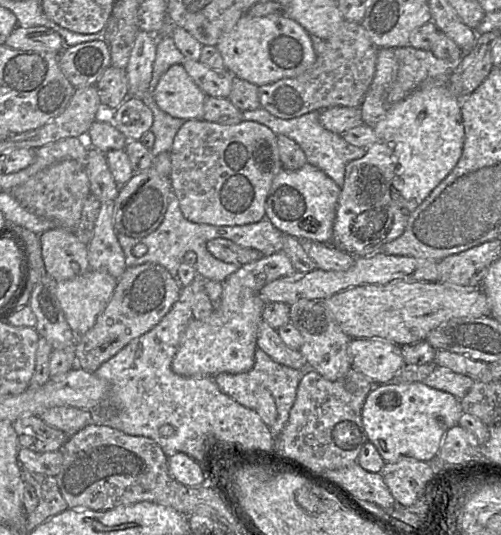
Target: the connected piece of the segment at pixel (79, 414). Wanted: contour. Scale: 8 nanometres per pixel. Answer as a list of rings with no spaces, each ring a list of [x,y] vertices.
[[[53,407],[47,409],[40,417],[46,424],[64,432],[68,437],[93,424],[90,411],[75,407]]]

